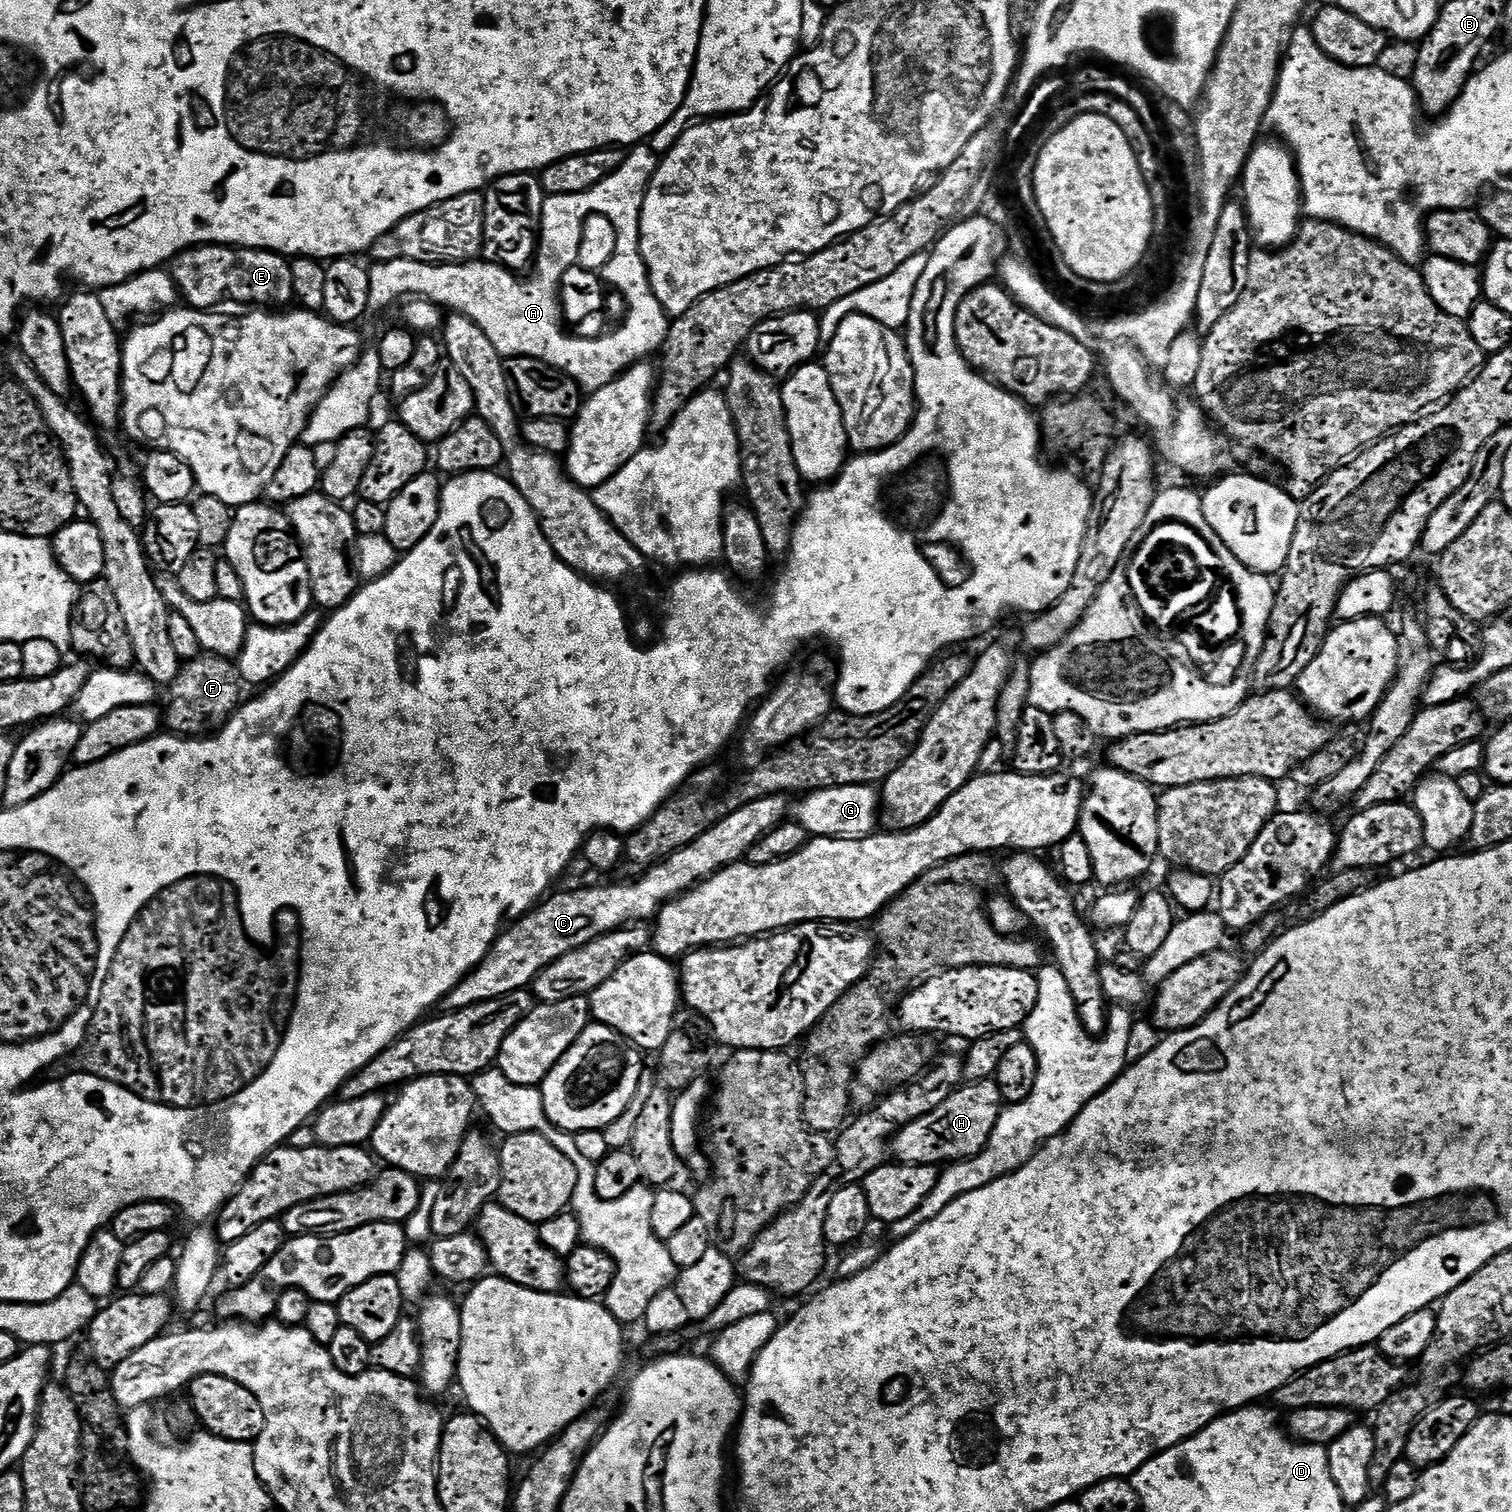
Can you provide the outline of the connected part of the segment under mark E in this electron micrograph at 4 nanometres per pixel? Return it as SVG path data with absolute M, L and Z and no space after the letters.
M197 244L186 252L179 252L171 261L170 271L177 290L190 308L215 309L223 302L224 296L240 304L252 304L248 306L288 306L295 297L291 263L281 253L259 248Z

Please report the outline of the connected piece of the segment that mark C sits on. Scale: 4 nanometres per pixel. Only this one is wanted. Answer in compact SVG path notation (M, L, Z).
M784 794L767 796L726 813L717 824L694 838L694 842L657 860L647 871L640 874L637 880L632 880L629 884L572 888L569 892L553 891L531 912L511 921L501 931L479 966L463 976L454 986L454 990L444 996L443 1011L457 1012L478 1002L490 1002L490 998L502 998L502 994L510 994L519 988L528 988L532 981L538 978L538 974L542 974L542 970L546 970L546 966L550 966L550 962L556 962L562 954L568 954L578 946L586 946L586 942L607 932L615 932L617 928L651 921L665 904L688 892L694 885L701 884L706 878L729 868L732 864L741 863L747 857L750 846L754 846L754 842L758 842L767 832L785 823L787 816L784 815L787 812L789 815L790 812L788 800L789 797Z

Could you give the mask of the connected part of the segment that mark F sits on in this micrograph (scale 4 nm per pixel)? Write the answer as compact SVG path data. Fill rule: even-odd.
M201 654L181 663L178 678L170 685L173 700L166 708L169 733L185 738L203 738L220 731L242 703L242 679L237 665L227 656Z

